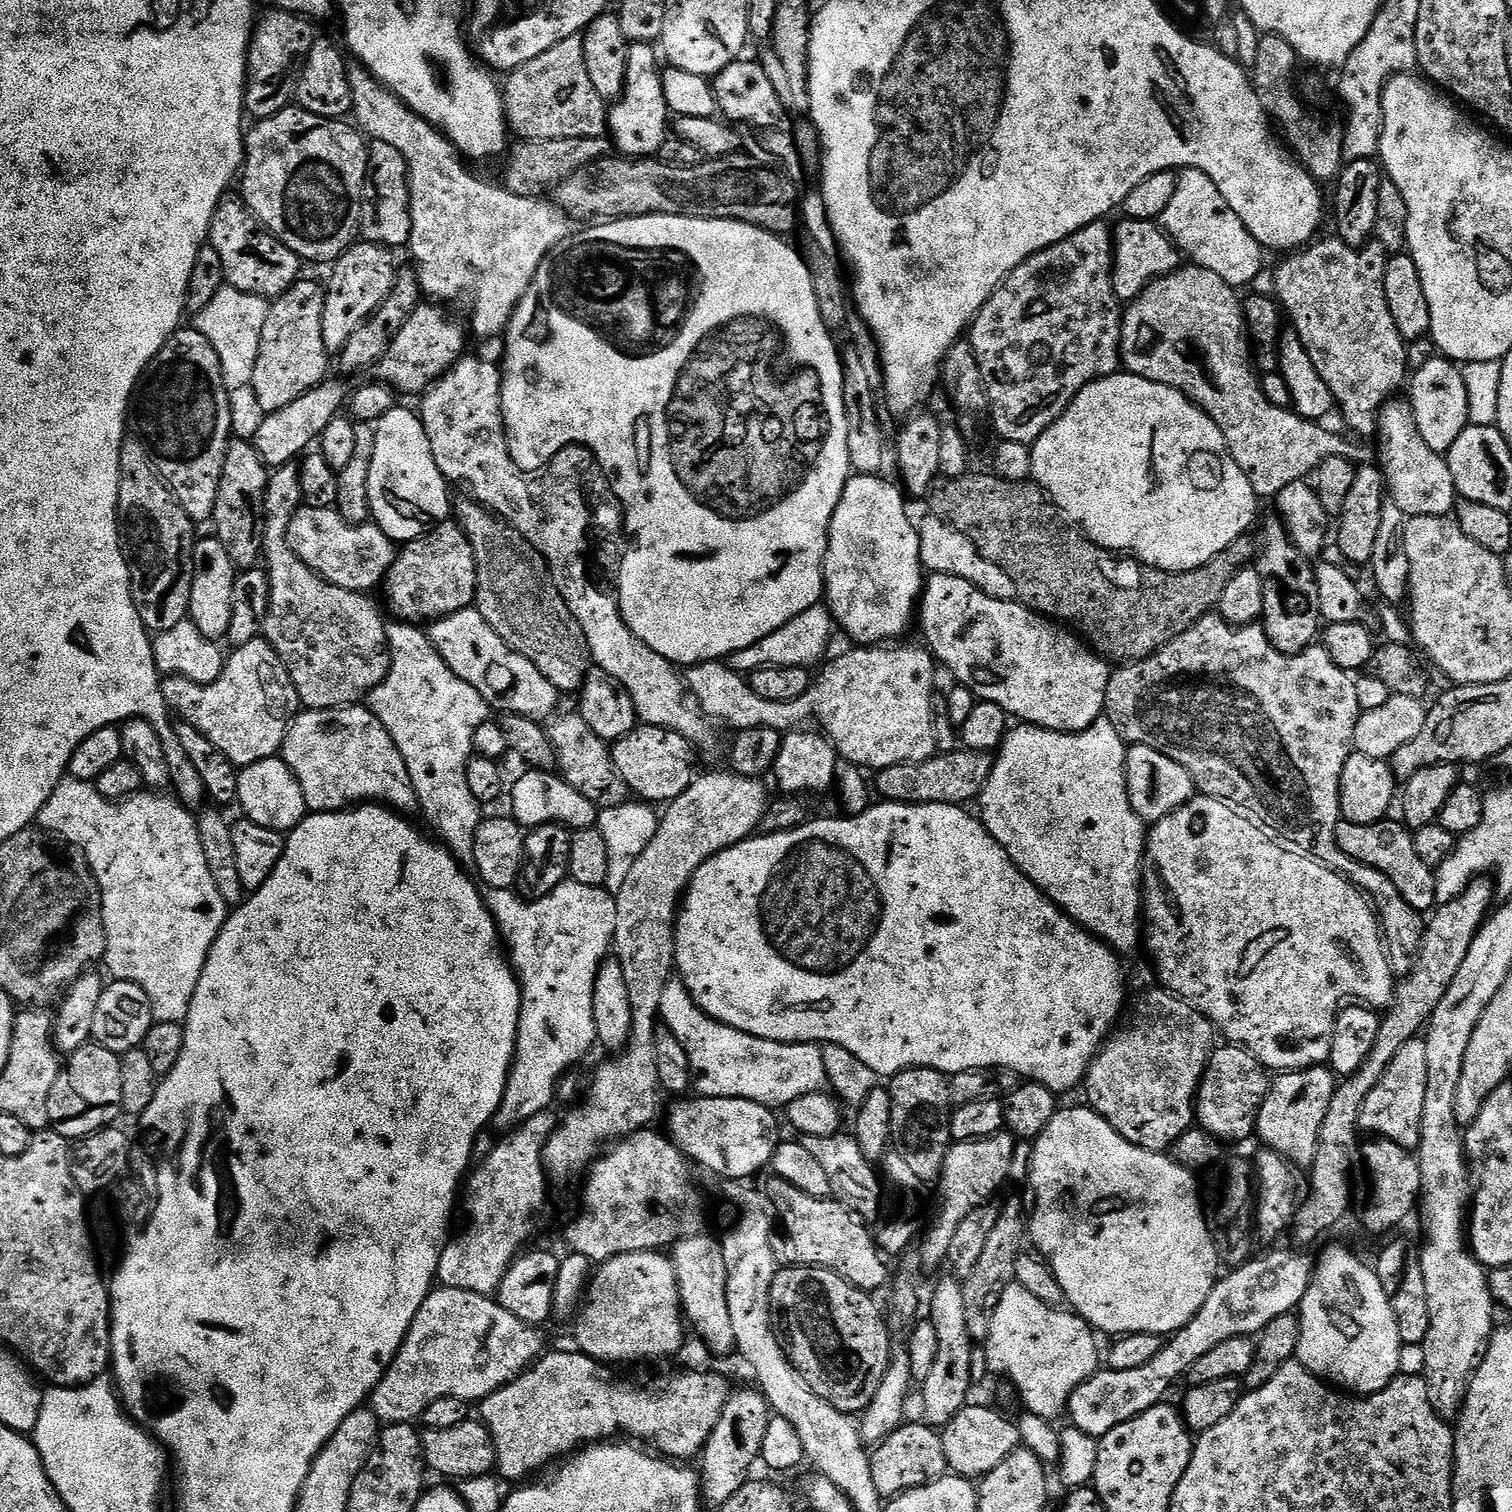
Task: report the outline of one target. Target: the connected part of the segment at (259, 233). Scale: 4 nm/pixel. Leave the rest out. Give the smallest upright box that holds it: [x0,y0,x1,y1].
[207,198,302,302]

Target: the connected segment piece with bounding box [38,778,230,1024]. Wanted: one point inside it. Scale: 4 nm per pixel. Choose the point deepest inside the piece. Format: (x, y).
(162, 913)

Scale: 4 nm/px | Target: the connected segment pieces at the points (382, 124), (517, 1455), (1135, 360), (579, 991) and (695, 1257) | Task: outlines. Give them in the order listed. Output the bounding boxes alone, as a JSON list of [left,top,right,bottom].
[[351,74,573,337],[478,1350,730,1481],[1120,266,1353,498],[486,881,616,1134],[670,1234,736,1356]]

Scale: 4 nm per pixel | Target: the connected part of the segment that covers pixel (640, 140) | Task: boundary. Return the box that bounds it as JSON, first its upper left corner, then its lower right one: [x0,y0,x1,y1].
[606,44,670,157]

